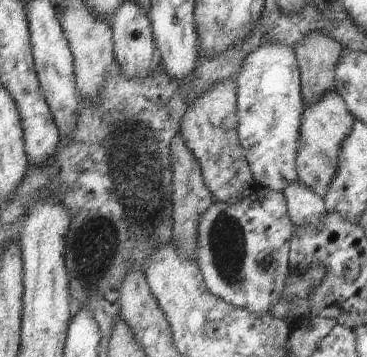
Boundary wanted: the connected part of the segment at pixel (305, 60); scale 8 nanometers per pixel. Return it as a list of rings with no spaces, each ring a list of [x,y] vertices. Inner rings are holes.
[[[312,31],[292,50],[299,71],[301,103],[310,105],[322,93],[334,89],[334,67],[340,59],[341,41],[336,42],[320,31]]]

